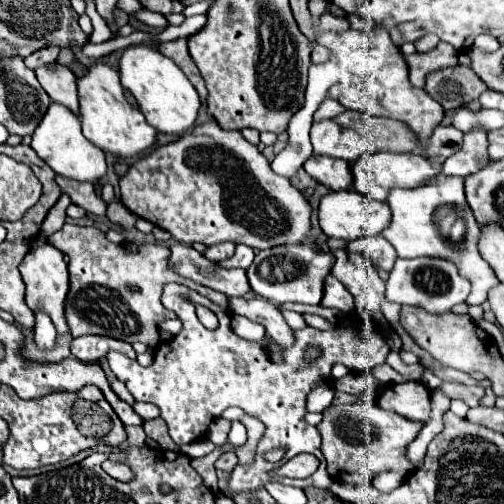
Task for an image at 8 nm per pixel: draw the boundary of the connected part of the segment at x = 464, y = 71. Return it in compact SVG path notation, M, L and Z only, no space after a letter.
M454 66L430 72L426 76L426 92L438 100L446 112L456 110L472 100L476 100L482 92L486 92L486 84L474 74L472 68Z

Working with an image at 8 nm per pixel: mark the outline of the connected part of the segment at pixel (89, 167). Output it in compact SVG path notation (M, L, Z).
M52 104L38 124L36 132L32 134L32 144L30 144L36 154L60 176L78 180L78 182L98 182L106 174L106 156L102 154L100 148L96 148L86 136L82 134L80 120L74 118L74 114L60 106Z

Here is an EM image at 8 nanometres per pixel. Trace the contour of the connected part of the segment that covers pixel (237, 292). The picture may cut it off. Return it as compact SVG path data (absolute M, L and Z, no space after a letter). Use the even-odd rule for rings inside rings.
M172 244L168 264L178 276L190 278L226 296L244 296L250 290L246 270L224 270L216 262L210 262L206 256L196 252L190 244Z

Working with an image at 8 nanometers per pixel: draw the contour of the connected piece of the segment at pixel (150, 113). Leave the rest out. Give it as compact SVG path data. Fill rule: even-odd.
M146 44L126 48L120 56L120 78L122 86L136 98L138 108L146 116L148 124L154 126L158 132L182 136L186 130L196 126L200 110L198 92L194 90L186 74L156 48Z

